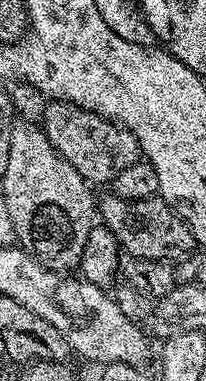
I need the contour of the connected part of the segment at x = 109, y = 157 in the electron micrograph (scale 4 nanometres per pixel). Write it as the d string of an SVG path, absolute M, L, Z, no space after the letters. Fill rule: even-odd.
M50 101L45 108L43 129L47 140L90 184L112 183L119 172L124 172L130 164L142 161L143 155L132 130L107 120L103 115L84 110L74 102Z

